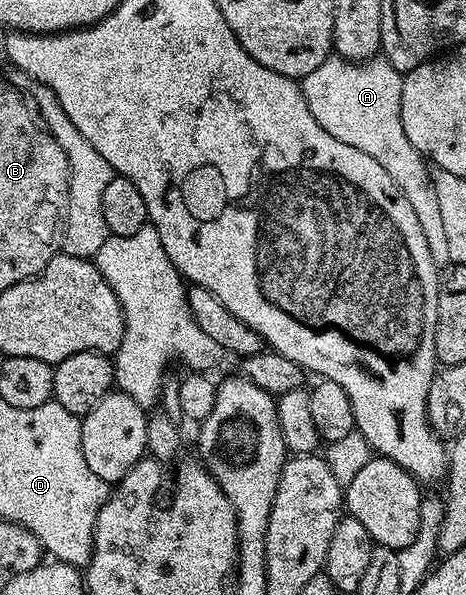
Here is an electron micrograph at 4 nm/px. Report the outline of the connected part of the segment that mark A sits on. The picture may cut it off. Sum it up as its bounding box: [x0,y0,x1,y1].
[302,53,450,269]

